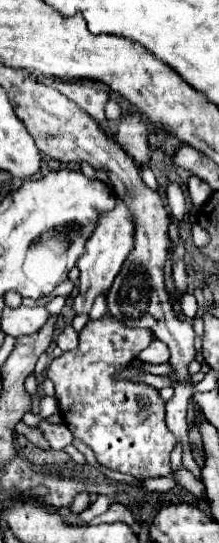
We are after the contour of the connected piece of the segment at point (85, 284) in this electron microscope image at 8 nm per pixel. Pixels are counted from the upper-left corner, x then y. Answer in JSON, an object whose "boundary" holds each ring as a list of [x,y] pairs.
{"boundary":[[[117,198],[115,208],[109,214],[101,214],[97,218],[97,228],[93,230],[91,238],[85,244],[85,254],[77,260],[77,268],[81,270],[81,276],[79,276],[79,294],[73,300],[75,314],[89,312],[91,306],[93,306],[93,300],[99,294],[105,294],[105,290],[109,290],[109,286],[113,284],[113,278],[121,270],[121,264],[125,262],[125,258],[129,256],[129,252],[135,246],[133,236],[135,236],[133,214],[125,206],[125,202],[121,198]]]}

